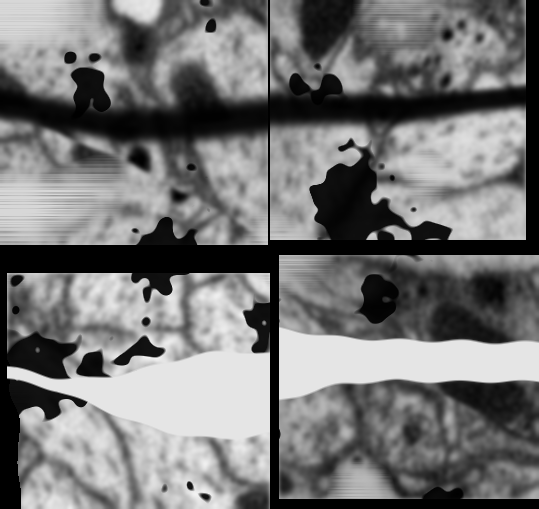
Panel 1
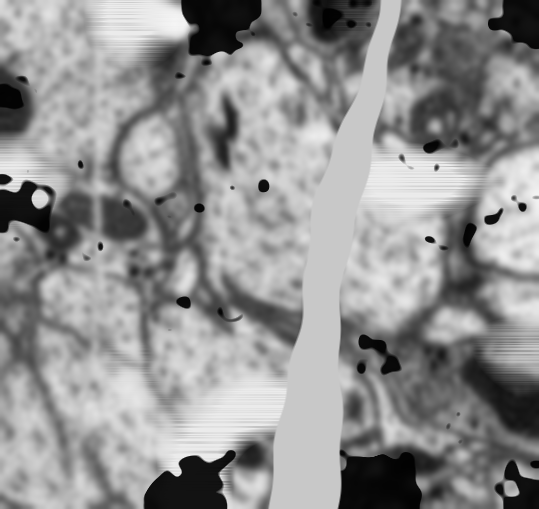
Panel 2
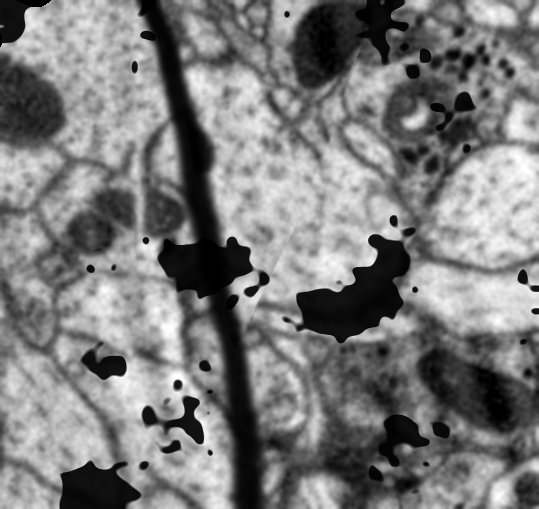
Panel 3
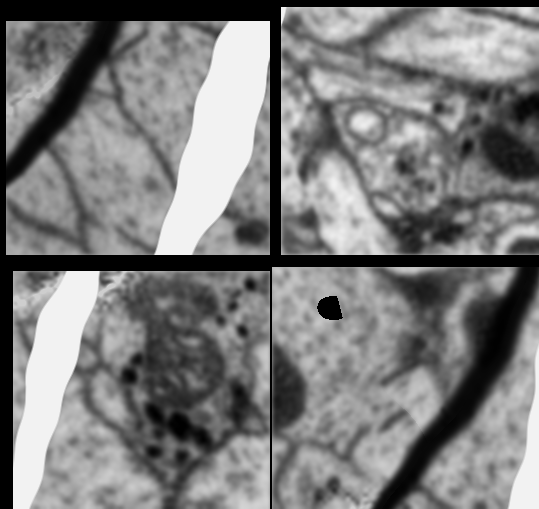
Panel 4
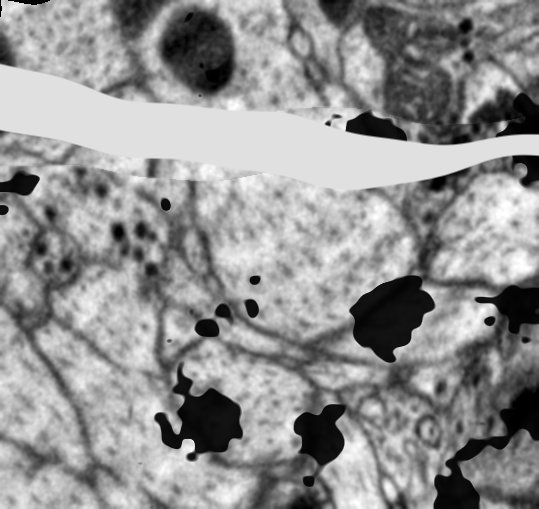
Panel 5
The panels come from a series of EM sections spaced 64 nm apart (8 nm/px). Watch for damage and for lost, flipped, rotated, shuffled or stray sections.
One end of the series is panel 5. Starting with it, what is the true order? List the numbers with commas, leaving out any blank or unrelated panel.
5, 4, 1, 3, 2

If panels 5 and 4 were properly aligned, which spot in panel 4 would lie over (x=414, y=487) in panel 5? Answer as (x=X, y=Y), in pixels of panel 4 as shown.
(x=412, y=197)

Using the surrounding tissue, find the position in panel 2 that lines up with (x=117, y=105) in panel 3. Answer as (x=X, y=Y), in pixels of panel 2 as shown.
(x=78, y=102)

